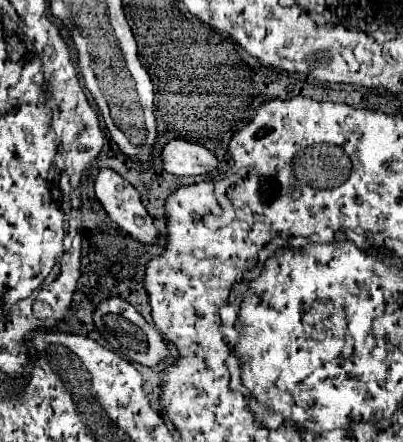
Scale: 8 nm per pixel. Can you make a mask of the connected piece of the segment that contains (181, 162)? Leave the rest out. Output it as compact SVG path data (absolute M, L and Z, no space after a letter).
M172 138L162 148L162 164L170 174L196 176L214 170L218 160L200 144L188 142L184 138Z

